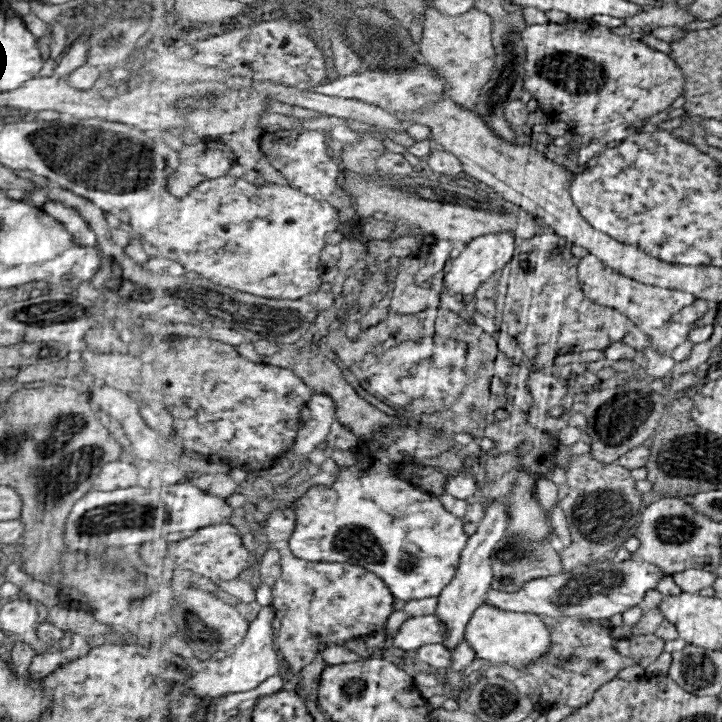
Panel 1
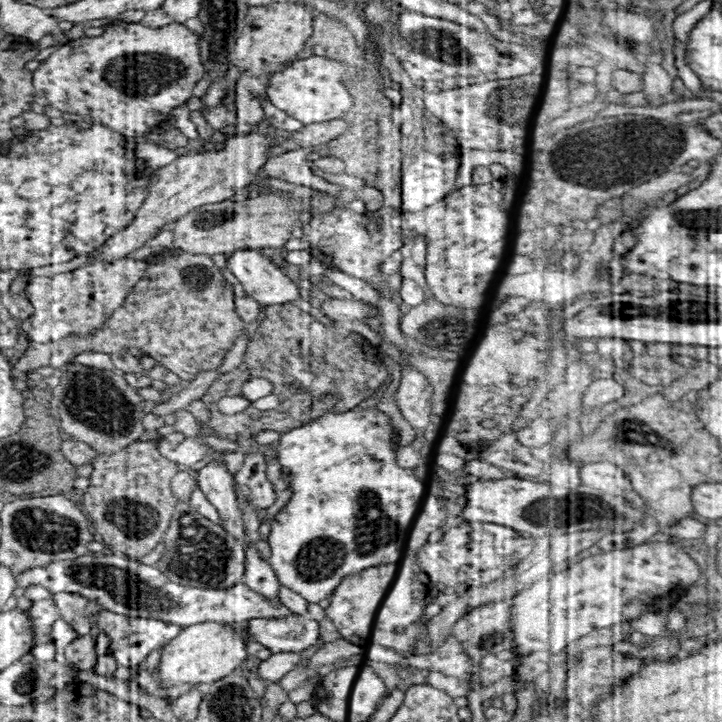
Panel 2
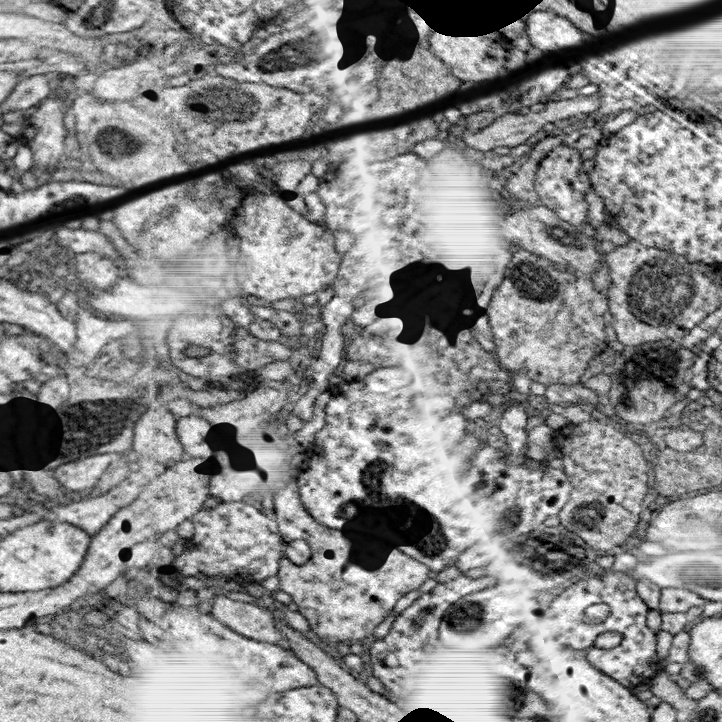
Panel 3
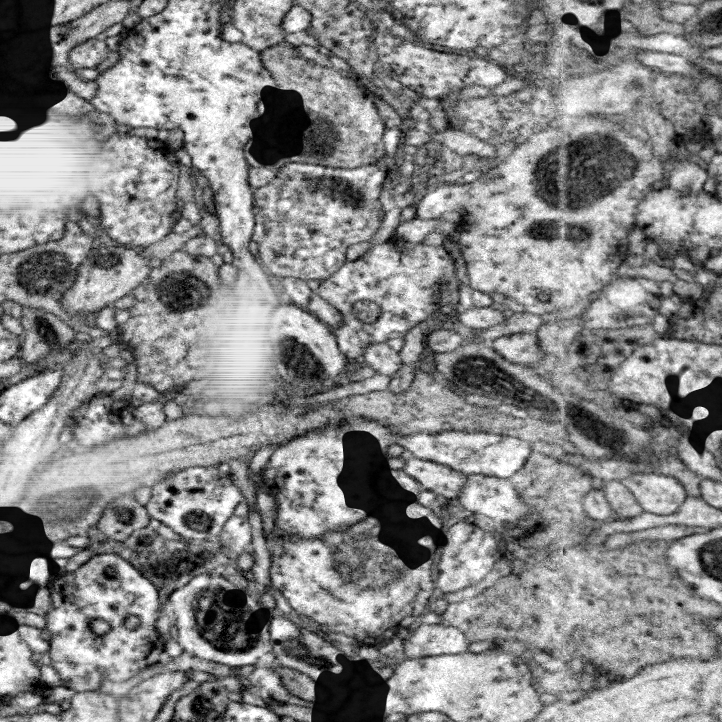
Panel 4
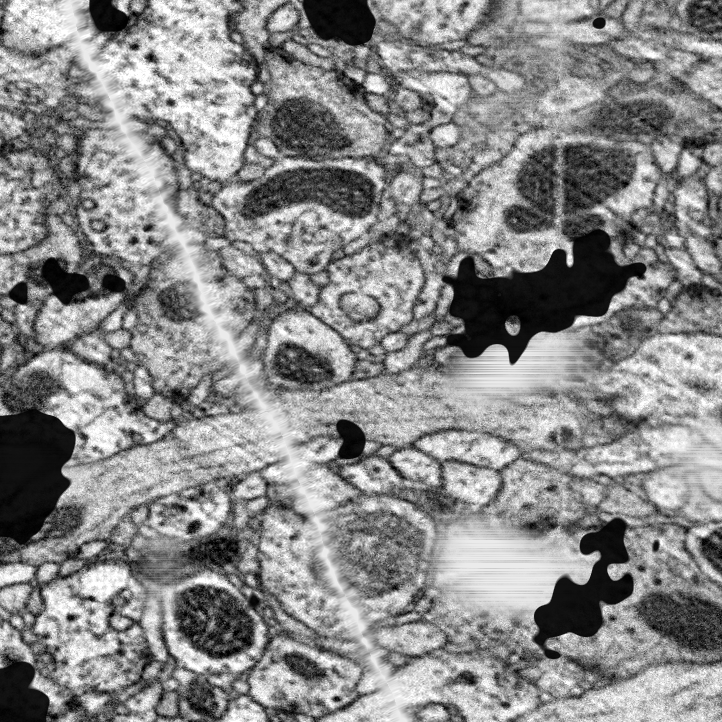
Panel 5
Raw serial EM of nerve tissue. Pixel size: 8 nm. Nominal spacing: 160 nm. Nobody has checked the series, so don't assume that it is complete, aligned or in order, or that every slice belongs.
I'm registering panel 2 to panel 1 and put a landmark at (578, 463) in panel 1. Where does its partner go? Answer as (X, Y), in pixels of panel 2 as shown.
(152, 465)

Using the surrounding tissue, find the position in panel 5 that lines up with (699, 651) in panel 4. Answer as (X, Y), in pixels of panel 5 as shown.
(696, 644)

